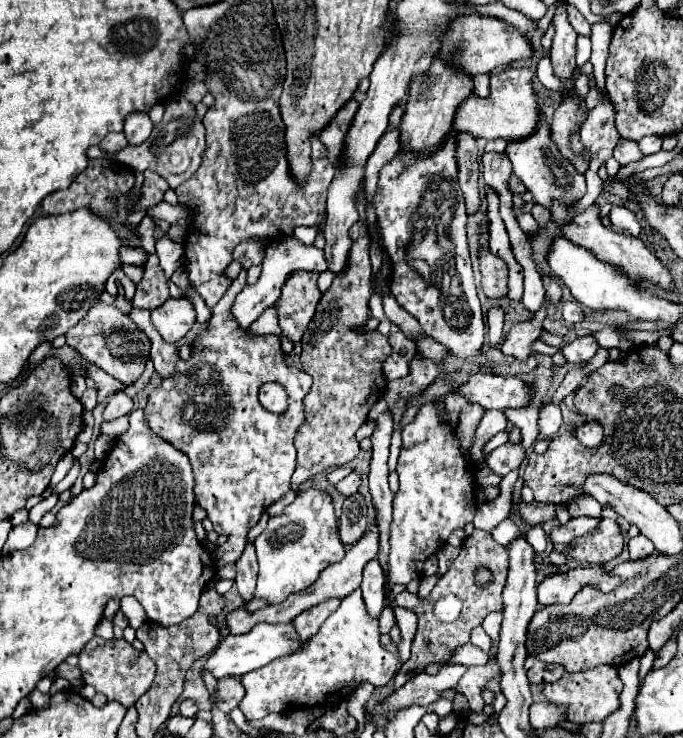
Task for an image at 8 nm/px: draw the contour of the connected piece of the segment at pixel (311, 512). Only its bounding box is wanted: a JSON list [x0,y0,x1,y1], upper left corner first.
[256,490,346,604]

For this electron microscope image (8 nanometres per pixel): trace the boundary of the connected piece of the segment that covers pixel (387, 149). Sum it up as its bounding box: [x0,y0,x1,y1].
[364,128,400,202]

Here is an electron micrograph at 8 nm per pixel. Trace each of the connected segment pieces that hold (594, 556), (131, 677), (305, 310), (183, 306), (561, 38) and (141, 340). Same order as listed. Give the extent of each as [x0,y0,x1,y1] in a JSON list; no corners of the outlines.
[[572,518,622,566],[78,636,156,706],[276,272,322,342],[152,298,196,342],[550,6,576,80],[66,302,150,386]]

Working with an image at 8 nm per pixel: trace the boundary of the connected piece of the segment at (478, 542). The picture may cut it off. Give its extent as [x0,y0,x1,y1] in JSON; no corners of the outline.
[394,528,508,688]

